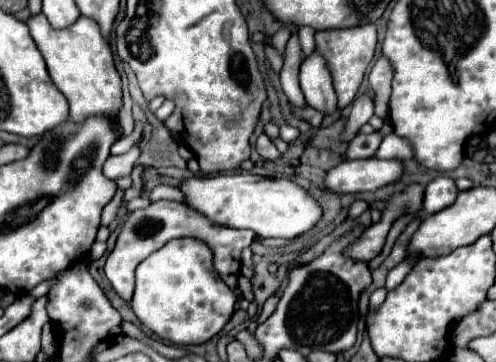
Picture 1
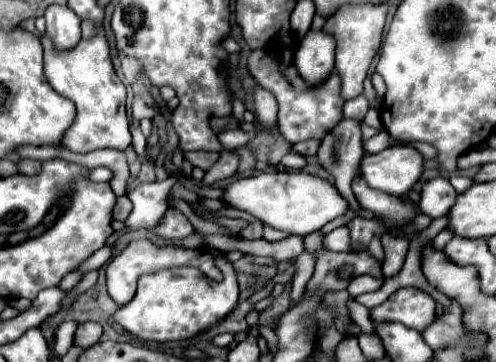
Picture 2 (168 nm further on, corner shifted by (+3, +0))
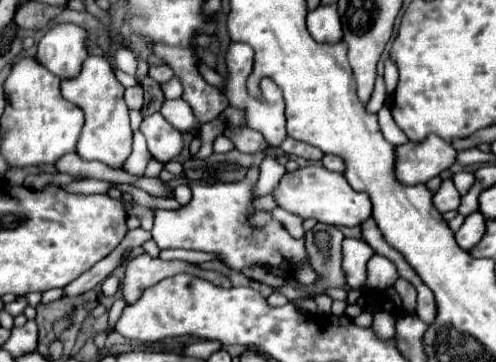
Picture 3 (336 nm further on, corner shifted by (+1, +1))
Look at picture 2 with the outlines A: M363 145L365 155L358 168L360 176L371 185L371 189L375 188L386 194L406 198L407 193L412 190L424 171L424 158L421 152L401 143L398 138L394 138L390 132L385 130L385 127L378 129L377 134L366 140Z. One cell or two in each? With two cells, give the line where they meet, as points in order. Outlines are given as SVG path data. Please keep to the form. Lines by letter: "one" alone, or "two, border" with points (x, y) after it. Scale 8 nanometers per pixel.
A: two, border (401, 143), (387, 146), (375, 153), (365, 153)

